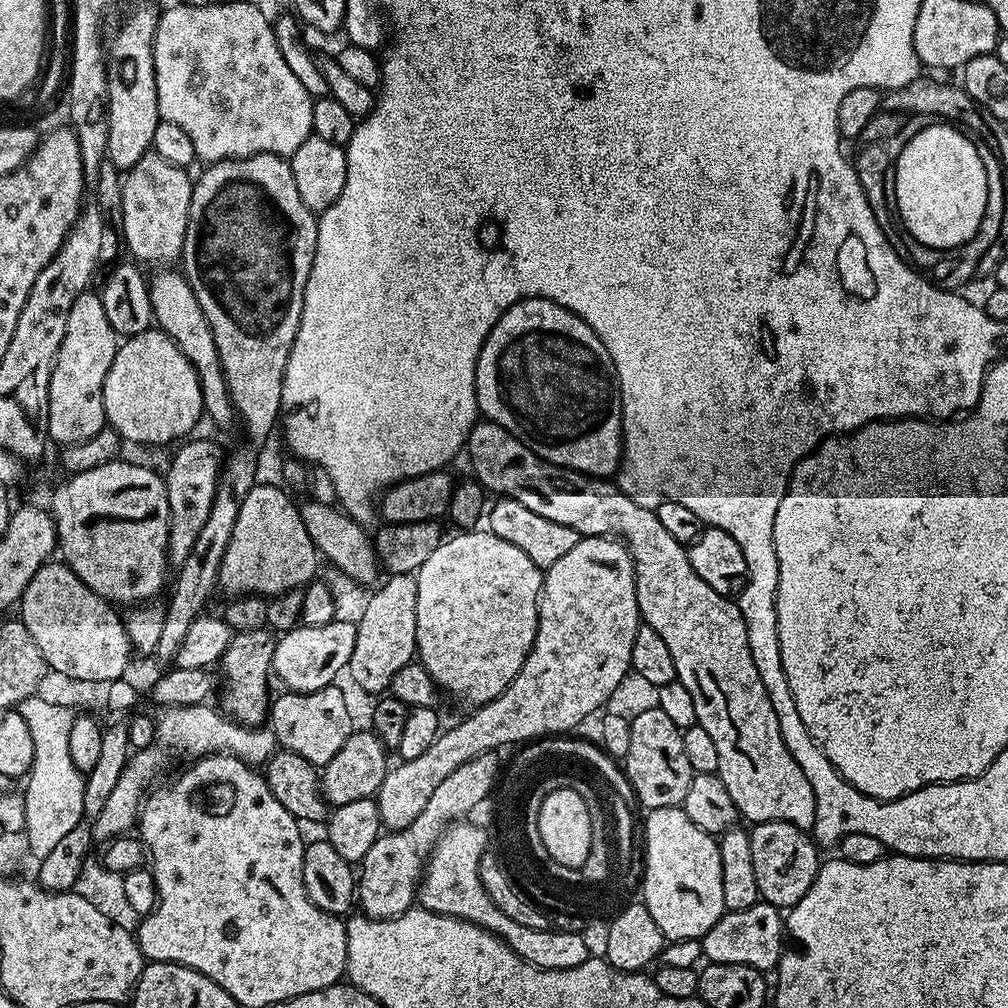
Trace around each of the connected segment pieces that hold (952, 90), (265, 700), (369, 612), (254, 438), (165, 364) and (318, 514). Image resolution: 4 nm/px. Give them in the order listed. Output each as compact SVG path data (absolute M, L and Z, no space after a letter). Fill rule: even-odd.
M921 74L906 86L891 89L883 97L882 108L883 111L896 112L902 116L930 115L937 121L947 122L953 128L958 128L960 133L966 138L970 138L970 142L974 142L976 146L981 142L985 143L988 151L995 157L997 165L1005 167L1002 162L1002 154L998 152L998 141L994 138L994 134L990 134L990 126L985 113L974 103L968 91L959 83L947 84L944 80L931 80L927 74Z
M259 628L253 632L235 633L230 646L226 646L226 654L218 665L219 671L224 671L224 689L220 692L219 707L237 724L260 726L269 715L268 676L270 680L276 641L277 637L268 628Z
M389 575L387 579L375 589L376 593L373 591L369 595L366 612L361 620L355 623L354 654L350 654L350 662L346 669L347 675L352 675L353 682L362 691L380 692L376 694L387 693L391 689L392 679L401 670L409 667L416 656L418 630L416 577Z
M254 154L247 156L241 160L220 160L216 164L208 164L205 172L195 177L192 185L192 197L190 198L190 218L186 226L186 242L184 243L184 255L182 257L182 271L187 276L190 286L194 290L194 298L198 298L198 306L202 306L202 314L206 314L206 322L210 326L210 330L214 334L214 346L218 346L218 358L222 370L226 374L226 386L230 390L230 402L234 402L234 410L238 417L239 423L244 423L244 432L248 435L248 440L252 444L260 444L272 432L272 427L277 427L278 421L282 416L282 386L284 385L284 375L286 374L286 362L290 358L290 350L294 346L294 338L298 334L298 326L302 318L302 306L304 305L304 291L306 290L306 282L310 278L310 270L314 262L314 254L316 253L316 225L318 223L317 213L312 212L306 206L306 202L302 202L302 198L298 198L298 186L294 186L294 174L292 173L292 165L285 157L275 156L274 154Z
M156 326L137 336L127 337L117 347L114 362L110 362L110 374L106 374L102 398L107 427L115 432L121 441L128 443L129 440L132 444L168 444L171 440L183 441L191 433L188 431L204 416L202 386L198 382L194 366L188 361L186 354L178 350L176 343Z
M308 500L305 504L301 503L299 509L302 522L306 526L306 534L310 534L317 553L323 559L325 556L333 564L331 567L335 571L348 576L361 586L369 586L368 584L372 583L375 585L381 579L382 565L376 559L376 545L373 537L364 533L365 525L361 521L353 520L339 507L331 508L320 500Z

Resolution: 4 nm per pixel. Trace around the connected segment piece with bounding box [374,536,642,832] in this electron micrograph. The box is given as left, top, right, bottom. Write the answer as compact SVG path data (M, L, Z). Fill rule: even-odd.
M585 536L544 572L538 626L530 654L514 682L497 700L477 707L449 732L441 731L424 754L389 767L374 797L380 823L397 832L430 802L430 794L462 762L483 752L496 752L506 742L519 746L576 729L586 715L597 715L632 666L636 631L641 626L632 556L615 538Z

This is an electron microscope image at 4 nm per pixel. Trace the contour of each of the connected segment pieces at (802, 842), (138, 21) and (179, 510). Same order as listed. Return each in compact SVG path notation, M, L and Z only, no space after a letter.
M790 822L753 823L748 832L750 855L754 858L754 882L758 882L760 900L781 910L791 910L810 890L822 863L818 845L805 829Z
M136 8L120 24L120 29L106 44L108 69L108 137L107 159L114 166L127 170L150 151L154 142L154 130L158 130L160 111L154 78L152 43L156 33L157 9Z
M188 438L179 445L172 456L172 465L164 476L166 498L168 499L168 563L179 566L186 562L190 550L194 550L194 541L198 530L210 518L210 506L214 502L216 487L220 481L222 455L220 448L212 440L192 440Z

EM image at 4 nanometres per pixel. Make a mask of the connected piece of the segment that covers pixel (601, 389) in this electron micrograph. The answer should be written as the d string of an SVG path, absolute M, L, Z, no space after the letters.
M520 300L498 318L478 354L476 403L487 419L513 432L549 464L573 468L593 478L617 475L624 447L624 415L614 362L606 354L606 346L602 346L598 334L582 318L552 300Z

